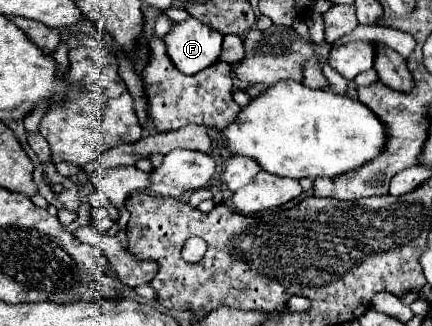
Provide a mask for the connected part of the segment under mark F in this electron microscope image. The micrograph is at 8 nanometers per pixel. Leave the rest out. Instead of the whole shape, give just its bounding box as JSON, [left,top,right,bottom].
[164,18,222,74]

